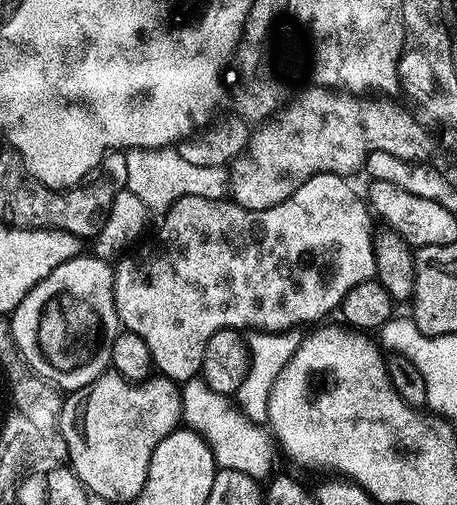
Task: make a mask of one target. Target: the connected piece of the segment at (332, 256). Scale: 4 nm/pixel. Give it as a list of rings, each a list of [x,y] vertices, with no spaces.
[[[319,172],[314,178],[302,182],[286,202],[278,202],[278,206],[270,206],[266,210],[250,210],[233,202],[231,199],[215,200],[214,198],[202,198],[201,196],[183,196],[178,198],[163,213],[164,221],[156,232],[156,241],[144,248],[140,257],[124,254],[115,261],[112,274],[112,285],[114,286],[114,302],[116,313],[121,325],[127,331],[138,334],[142,342],[150,350],[150,358],[155,371],[165,376],[167,380],[183,382],[200,376],[200,367],[204,357],[204,347],[218,330],[235,328],[237,330],[263,330],[265,333],[287,332],[295,329],[304,320],[304,308],[332,308],[339,309],[340,303],[358,286],[358,282],[366,282],[373,279],[376,274],[376,263],[374,262],[374,227],[372,228],[373,215],[370,213],[369,205],[365,197],[360,196],[348,185],[349,181],[343,176],[335,176],[329,172]]]

